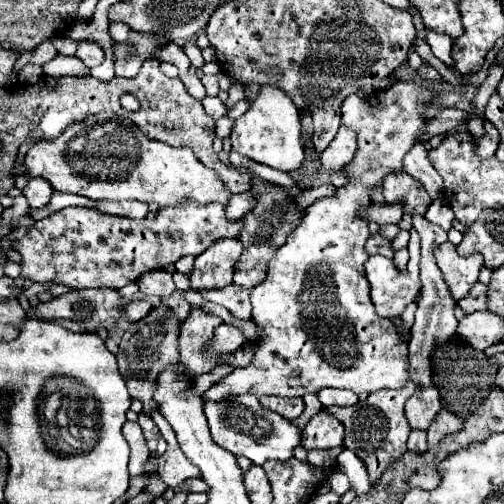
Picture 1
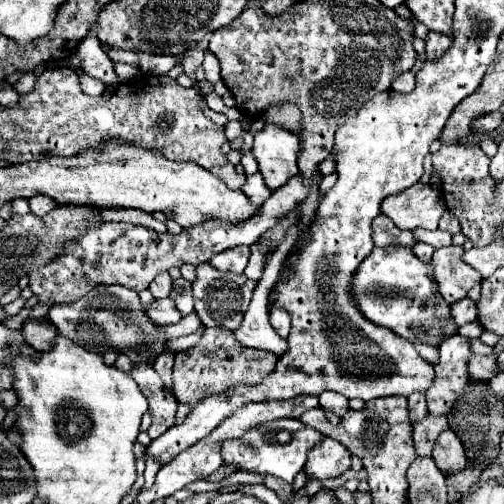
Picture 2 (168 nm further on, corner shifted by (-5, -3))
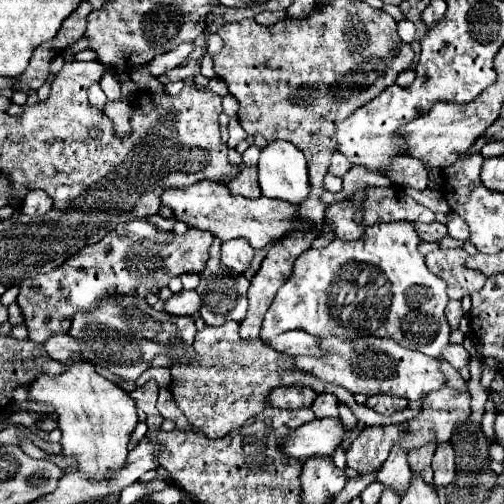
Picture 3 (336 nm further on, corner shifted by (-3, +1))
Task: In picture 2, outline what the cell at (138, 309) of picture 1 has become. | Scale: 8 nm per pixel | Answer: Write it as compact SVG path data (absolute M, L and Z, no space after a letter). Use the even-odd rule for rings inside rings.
M163 298L163 300L153 300L147 308L147 316L155 322L155 324L177 324L181 320L181 312L177 310L175 302L171 298Z

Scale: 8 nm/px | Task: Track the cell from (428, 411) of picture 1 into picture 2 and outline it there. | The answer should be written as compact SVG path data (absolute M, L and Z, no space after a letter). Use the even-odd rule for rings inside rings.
M425 416L421 422L413 424L413 446L417 456L431 456L437 436L447 428L449 424L445 416Z

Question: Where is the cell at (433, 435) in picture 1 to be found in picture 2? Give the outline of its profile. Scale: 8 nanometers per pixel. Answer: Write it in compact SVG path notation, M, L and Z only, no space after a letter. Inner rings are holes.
M445 430L437 438L435 450L433 450L433 460L437 462L437 468L443 474L449 474L449 470L453 470L453 474L455 474L455 472L461 472L467 468L463 444L451 430Z

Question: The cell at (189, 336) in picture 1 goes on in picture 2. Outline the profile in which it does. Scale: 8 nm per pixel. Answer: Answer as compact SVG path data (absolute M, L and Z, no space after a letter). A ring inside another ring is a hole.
M205 328L205 334L197 342L197 346L175 354L173 392L179 402L187 404L193 410L193 406L197 402L201 402L213 394L227 394L231 388L237 388L241 384L245 384L245 386L261 384L265 380L265 376L273 372L273 366L275 366L273 354L241 346L235 340L231 330Z

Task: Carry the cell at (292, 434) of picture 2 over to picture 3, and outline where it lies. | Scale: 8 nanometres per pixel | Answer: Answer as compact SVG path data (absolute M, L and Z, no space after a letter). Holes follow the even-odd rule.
M323 418L307 422L289 432L289 442L281 446L281 452L289 458L301 460L309 456L333 454L343 440L343 426L339 418Z

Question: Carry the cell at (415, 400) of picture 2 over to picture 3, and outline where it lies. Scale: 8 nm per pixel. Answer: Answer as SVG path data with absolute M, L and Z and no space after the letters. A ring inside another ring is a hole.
M393 446L389 458L377 472L377 482L381 482L383 486L395 486L395 490L399 490L401 496L403 496L403 490L407 490L407 478L411 478L413 474L407 462L407 454L409 454L407 448Z

